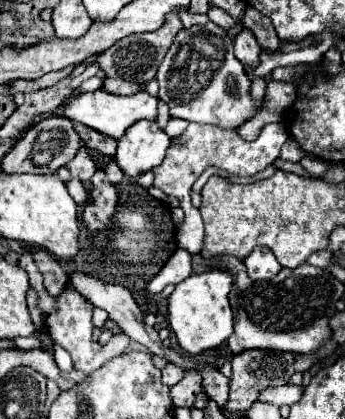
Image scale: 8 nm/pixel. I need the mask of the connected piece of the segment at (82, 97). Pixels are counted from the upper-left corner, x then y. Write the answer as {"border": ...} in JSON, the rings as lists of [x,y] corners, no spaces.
{"border":[[[100,88],[94,92],[72,92],[70,96],[66,96],[60,112],[74,122],[80,122],[92,130],[98,130],[98,132],[118,140],[124,134],[124,130],[130,128],[134,122],[138,122],[142,118],[156,120],[156,106],[158,106],[158,98],[150,96],[146,90],[132,94],[132,96],[114,96]]]}

